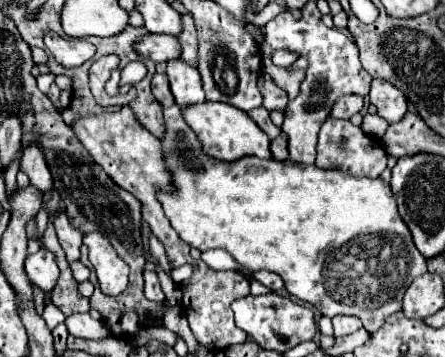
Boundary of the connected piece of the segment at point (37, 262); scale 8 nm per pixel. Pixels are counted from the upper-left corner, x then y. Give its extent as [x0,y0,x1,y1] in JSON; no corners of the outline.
[26,249,60,305]

